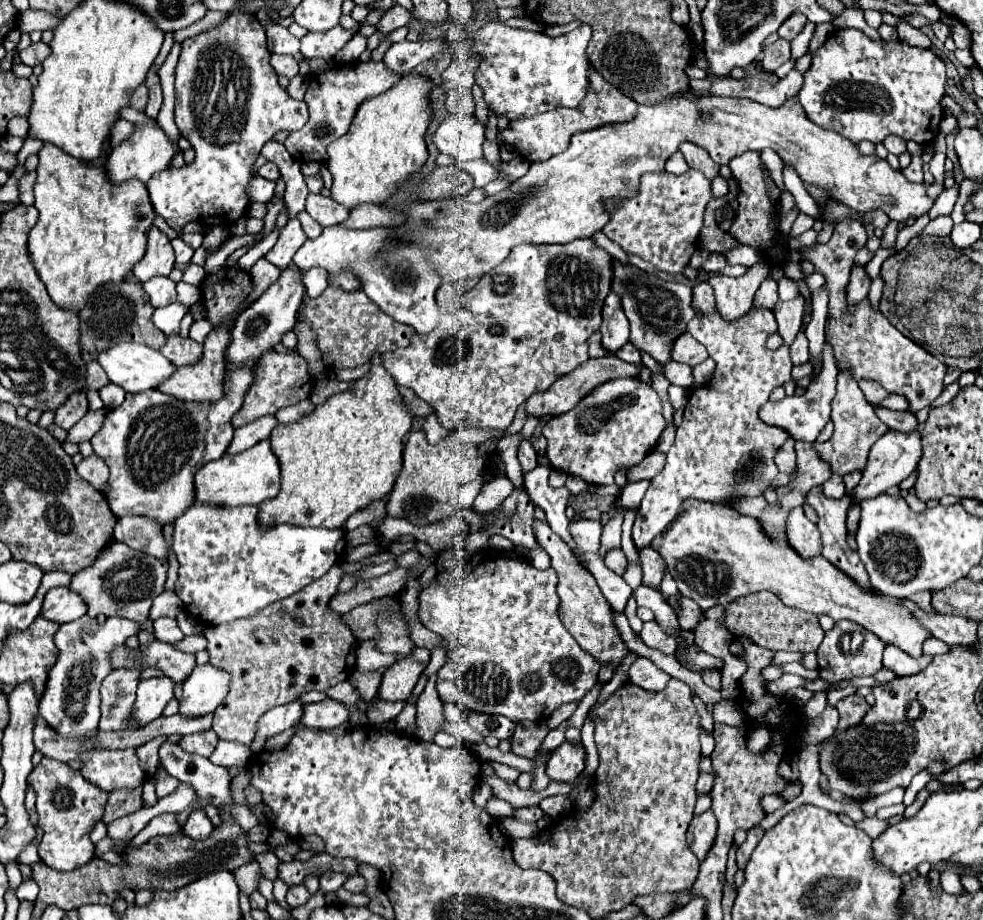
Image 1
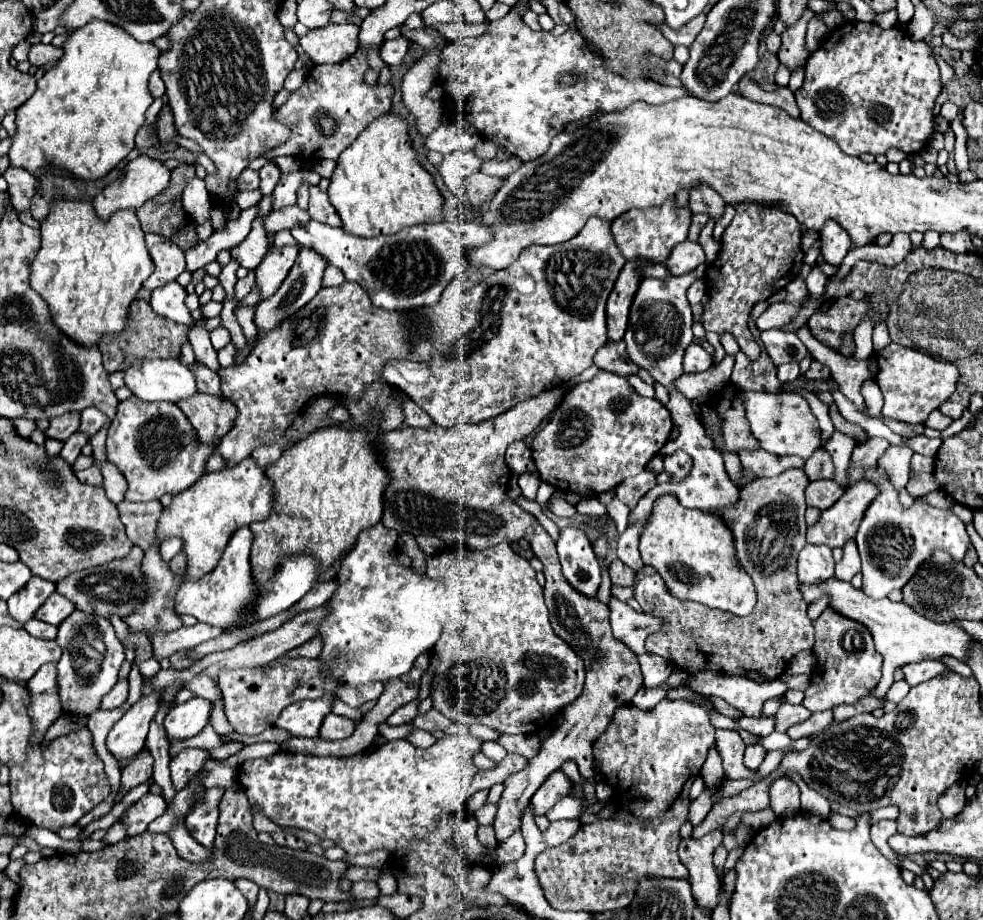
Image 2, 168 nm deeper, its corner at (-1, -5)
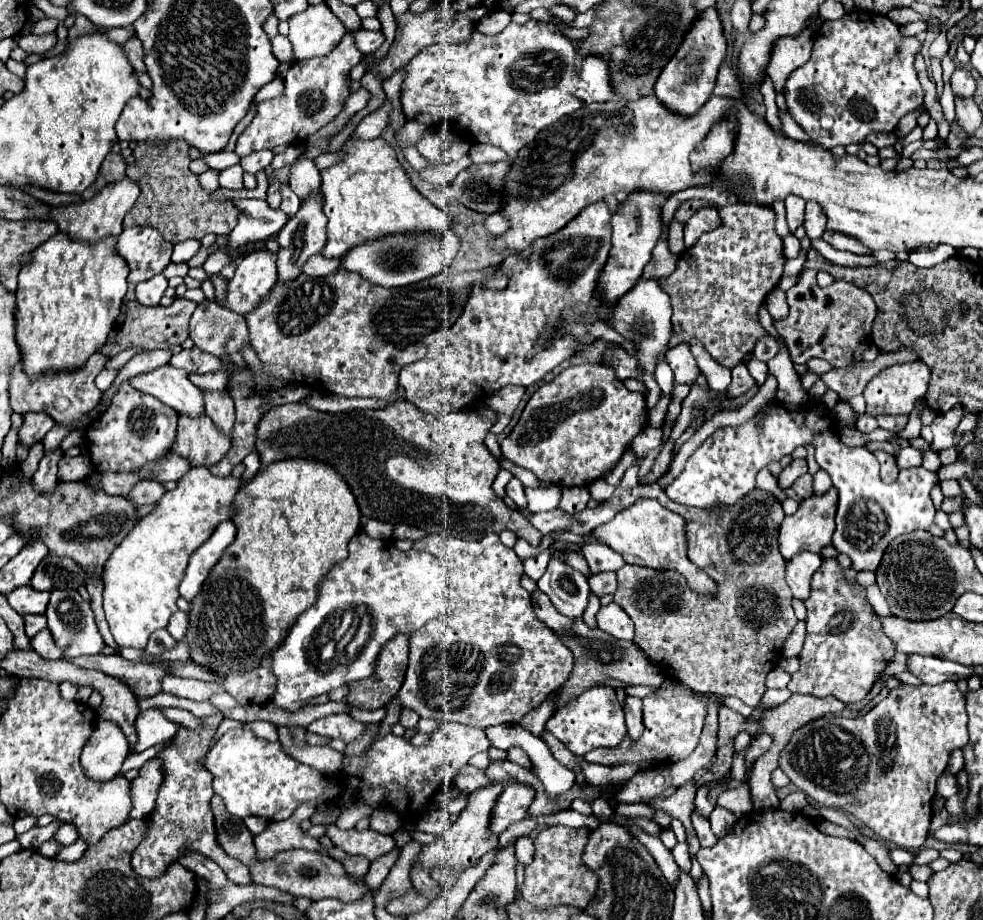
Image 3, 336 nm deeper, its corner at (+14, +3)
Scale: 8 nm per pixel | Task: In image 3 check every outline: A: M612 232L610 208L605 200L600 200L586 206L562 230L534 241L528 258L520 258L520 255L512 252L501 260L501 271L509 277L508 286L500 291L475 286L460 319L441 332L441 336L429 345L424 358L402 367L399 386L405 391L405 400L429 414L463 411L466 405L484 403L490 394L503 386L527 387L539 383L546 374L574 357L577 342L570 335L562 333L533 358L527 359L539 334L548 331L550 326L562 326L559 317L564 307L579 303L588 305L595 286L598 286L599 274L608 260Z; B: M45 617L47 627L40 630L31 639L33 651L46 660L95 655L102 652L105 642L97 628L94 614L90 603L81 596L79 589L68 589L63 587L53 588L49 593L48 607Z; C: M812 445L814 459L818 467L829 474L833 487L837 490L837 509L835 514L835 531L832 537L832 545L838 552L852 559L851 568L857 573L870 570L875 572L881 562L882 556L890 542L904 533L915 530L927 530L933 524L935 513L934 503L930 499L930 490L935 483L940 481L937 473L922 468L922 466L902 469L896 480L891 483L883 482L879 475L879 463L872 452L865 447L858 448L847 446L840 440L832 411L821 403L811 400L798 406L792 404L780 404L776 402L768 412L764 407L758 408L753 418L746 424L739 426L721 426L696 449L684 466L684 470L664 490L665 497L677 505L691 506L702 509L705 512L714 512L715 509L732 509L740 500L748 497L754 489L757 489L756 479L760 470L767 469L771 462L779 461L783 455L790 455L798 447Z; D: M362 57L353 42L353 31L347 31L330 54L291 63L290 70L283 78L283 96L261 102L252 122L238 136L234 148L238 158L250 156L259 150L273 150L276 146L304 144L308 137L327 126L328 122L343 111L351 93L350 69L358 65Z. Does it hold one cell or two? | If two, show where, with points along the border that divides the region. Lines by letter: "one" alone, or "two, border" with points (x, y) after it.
A: one
B: two, border (48, 627), (55, 643), (62, 651), (63, 657)
C: one
D: one

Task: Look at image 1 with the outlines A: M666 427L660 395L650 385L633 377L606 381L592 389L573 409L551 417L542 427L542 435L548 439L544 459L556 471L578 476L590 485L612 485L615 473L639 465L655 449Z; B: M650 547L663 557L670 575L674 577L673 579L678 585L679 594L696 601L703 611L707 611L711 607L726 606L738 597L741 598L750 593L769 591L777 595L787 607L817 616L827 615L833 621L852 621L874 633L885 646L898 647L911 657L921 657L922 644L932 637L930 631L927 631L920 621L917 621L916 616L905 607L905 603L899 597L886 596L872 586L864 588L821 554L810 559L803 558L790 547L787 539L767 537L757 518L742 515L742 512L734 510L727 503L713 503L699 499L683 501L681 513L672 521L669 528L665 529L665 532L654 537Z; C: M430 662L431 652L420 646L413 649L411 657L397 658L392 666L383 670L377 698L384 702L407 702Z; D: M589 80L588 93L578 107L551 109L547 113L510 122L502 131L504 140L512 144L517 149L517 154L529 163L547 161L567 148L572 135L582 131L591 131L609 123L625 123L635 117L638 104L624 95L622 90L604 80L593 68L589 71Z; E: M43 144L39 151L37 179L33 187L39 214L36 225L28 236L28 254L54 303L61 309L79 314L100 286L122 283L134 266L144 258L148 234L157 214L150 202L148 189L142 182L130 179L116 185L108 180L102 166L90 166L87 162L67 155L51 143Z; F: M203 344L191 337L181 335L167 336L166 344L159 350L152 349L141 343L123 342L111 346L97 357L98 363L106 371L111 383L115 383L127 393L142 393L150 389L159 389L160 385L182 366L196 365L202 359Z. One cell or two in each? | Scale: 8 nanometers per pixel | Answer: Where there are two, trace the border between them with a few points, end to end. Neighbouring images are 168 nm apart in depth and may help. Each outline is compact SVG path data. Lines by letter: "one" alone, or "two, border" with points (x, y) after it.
A: one
B: one
C: one
D: one
E: one
F: two, border (159, 349), (168, 359), (178, 367)

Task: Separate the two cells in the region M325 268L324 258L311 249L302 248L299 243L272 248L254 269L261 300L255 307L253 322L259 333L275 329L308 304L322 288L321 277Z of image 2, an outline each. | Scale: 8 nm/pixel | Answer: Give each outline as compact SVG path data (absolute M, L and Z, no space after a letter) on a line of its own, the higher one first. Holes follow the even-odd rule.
M295 243L280 248L274 247L264 256L257 269L254 269L261 299L273 296L279 286L282 286L283 280L290 274L298 258L299 250L300 244Z
M301 247L298 258L295 260L290 274L287 274L287 277L283 280L282 286L279 286L273 296L261 299L255 307L253 322L257 326L256 328L259 333L275 329L275 327L279 326L280 322L284 322L287 318L293 316L297 310L300 310L305 304L308 304L322 288L321 277L325 268L326 262L324 262L324 258L311 251L311 249Z

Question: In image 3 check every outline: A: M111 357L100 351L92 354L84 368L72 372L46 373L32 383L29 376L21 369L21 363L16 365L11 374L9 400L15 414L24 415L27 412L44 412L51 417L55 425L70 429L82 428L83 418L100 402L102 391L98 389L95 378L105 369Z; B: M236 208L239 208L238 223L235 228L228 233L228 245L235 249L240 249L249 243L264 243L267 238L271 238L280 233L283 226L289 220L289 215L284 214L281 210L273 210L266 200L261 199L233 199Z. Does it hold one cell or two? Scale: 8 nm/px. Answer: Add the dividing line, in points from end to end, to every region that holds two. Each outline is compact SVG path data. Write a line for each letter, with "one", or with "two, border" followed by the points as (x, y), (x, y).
A: one
B: one

